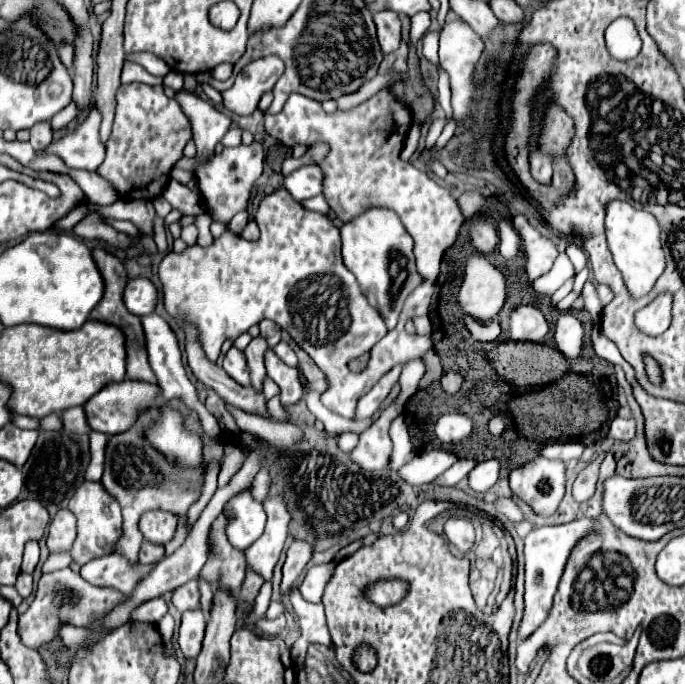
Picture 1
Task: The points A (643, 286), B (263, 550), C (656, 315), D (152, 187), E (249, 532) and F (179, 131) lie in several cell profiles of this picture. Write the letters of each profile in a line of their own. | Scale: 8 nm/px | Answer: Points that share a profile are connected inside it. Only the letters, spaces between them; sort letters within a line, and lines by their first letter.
A
B
C
D F
E

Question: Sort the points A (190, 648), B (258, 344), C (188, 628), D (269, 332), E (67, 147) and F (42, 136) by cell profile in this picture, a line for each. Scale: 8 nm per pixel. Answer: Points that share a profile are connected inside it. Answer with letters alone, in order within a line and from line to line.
A C
B
D
E
F

